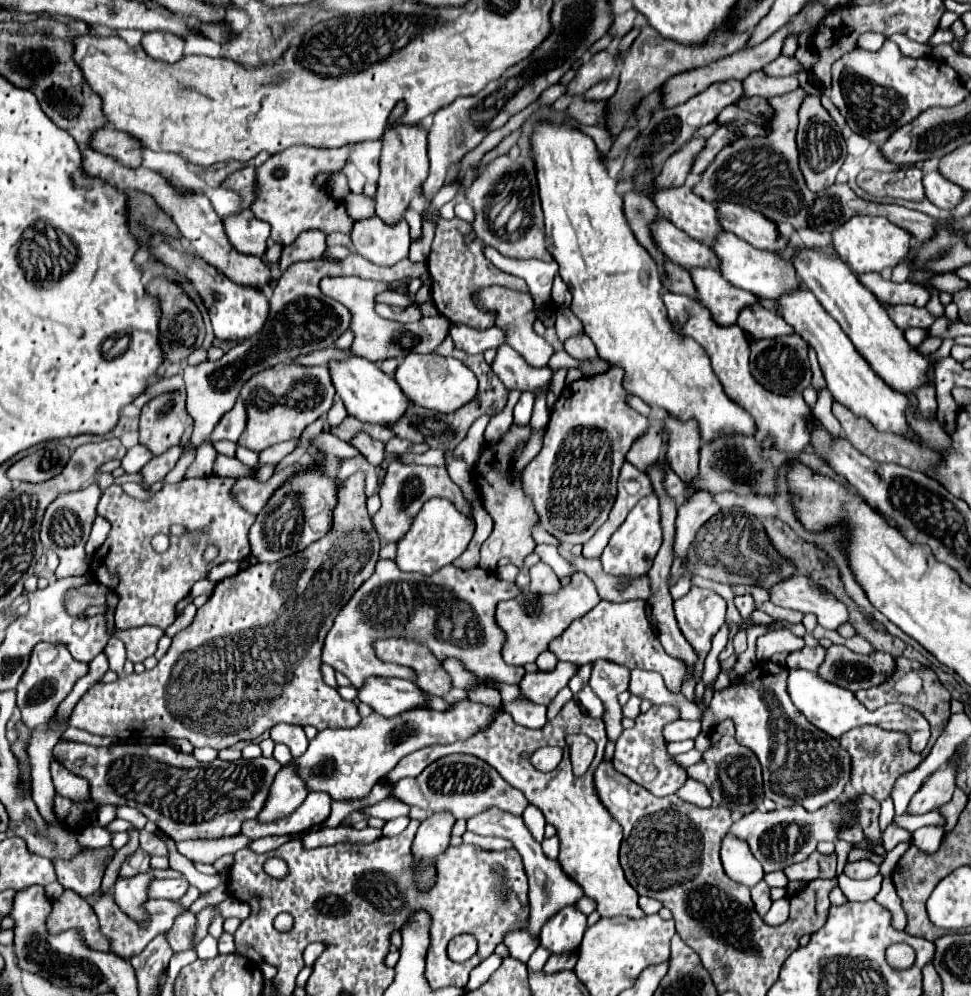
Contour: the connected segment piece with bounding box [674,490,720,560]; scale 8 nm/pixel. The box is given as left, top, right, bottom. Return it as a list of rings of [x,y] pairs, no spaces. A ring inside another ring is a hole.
[[[698,490],[690,500],[684,500],[678,508],[676,518],[676,538],[674,538],[674,552],[686,560],[688,546],[694,542],[694,536],[702,524],[706,524],[714,514],[720,512],[720,506],[716,498],[706,492]]]

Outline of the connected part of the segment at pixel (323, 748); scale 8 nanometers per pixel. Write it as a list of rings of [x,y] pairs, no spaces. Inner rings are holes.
[[[458,700],[444,712],[432,708],[414,708],[414,712],[402,712],[402,716],[392,718],[372,712],[370,716],[362,718],[356,728],[320,730],[310,742],[308,750],[292,760],[308,790],[326,792],[334,800],[362,798],[398,764],[402,756],[432,744],[454,744],[468,740],[468,736],[474,736],[474,732],[488,728],[490,720],[494,720],[494,716],[502,710],[502,704],[496,708],[472,700]]]

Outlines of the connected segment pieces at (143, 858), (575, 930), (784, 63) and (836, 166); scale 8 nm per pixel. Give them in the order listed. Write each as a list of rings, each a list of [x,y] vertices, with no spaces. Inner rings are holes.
[[[136,850],[132,856],[126,858],[126,862],[120,868],[120,876],[134,876],[138,872],[146,872],[150,868],[150,856],[144,850]]]
[[[566,906],[552,916],[540,934],[540,944],[552,954],[570,954],[580,948],[586,930],[586,916],[574,906]]]
[[[778,56],[776,60],[772,60],[770,64],[766,64],[766,68],[762,68],[768,76],[788,76],[794,70],[802,70],[800,62],[796,58],[788,58],[788,56]]]
[[[806,96],[806,100],[800,106],[800,124],[796,134],[796,144],[800,152],[800,170],[804,174],[806,186],[812,192],[820,192],[834,184],[834,178],[846,158],[846,142],[842,138],[842,132],[834,118],[828,114],[828,110],[822,108],[818,96]]]

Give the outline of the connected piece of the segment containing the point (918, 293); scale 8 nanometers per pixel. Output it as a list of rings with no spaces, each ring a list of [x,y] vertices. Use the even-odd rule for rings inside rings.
[[[862,274],[858,280],[872,292],[882,304],[914,304],[925,307],[930,299],[930,293],[914,282],[896,284],[892,280],[880,278],[880,274]]]

